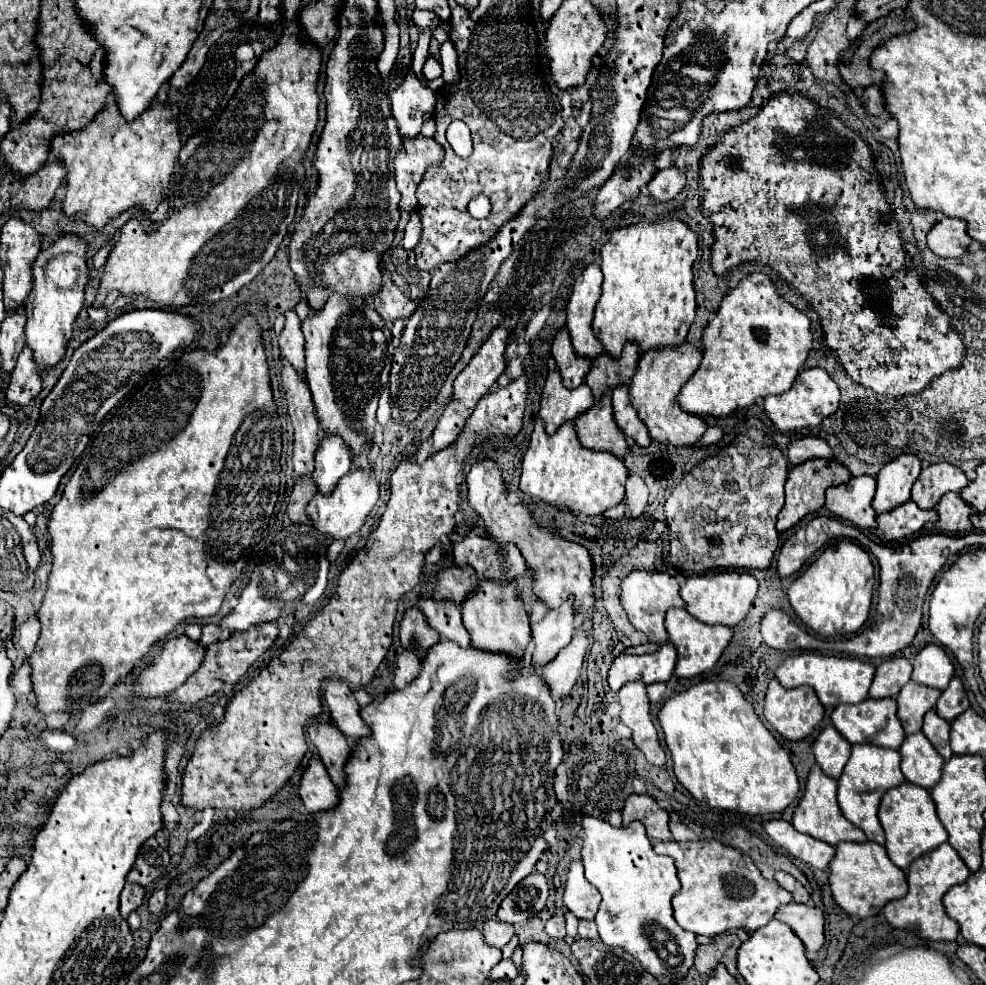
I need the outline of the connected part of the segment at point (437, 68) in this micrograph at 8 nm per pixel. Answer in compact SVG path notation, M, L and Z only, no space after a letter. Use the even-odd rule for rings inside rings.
M427 57L425 65L423 65L423 75L425 75L425 79L429 79L429 81L441 77L441 65L439 65L439 61L433 59L433 57Z

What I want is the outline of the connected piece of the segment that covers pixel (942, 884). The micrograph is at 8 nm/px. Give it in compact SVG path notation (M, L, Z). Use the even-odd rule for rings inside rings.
M943 843L931 853L925 853L919 857L907 871L907 881L909 881L909 893L899 899L899 901L889 901L883 909L887 921L897 927L897 929L919 929L925 939L933 941L955 941L959 935L959 923L953 921L941 903L943 895L949 891L949 887L963 883L969 877L969 867L963 863L959 853L949 845Z

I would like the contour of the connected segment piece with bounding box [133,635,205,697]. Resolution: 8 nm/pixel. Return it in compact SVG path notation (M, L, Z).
M185 635L177 639L169 639L161 651L151 659L151 663L141 671L141 675L133 683L133 695L137 697L165 697L171 691L175 691L179 685L187 681L191 673L195 673L203 661L205 647L201 647L197 641L187 639Z

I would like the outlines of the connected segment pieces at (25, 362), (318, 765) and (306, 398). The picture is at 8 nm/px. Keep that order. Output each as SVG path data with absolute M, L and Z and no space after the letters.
M29 347L23 349L19 361L11 373L11 381L5 387L5 399L15 405L29 405L41 391L41 375L33 363L33 353Z
M311 759L299 785L299 795L309 813L321 813L327 809L335 809L339 803L339 791L327 775L323 763L319 759Z
M283 359L281 371L283 391L287 397L289 417L295 427L295 451L293 451L293 471L295 479L309 475L315 463L315 453L319 449L319 421L313 409L313 399L309 385L297 375L297 371Z

